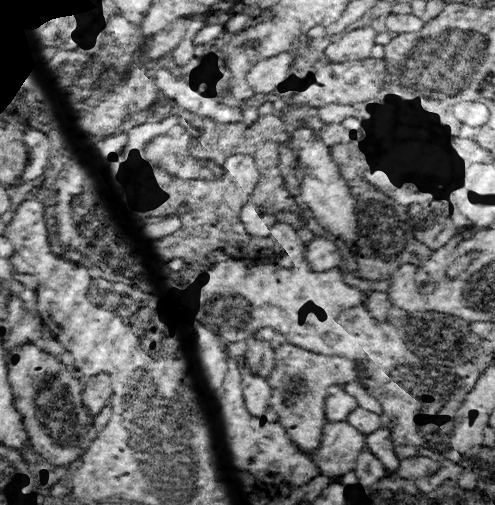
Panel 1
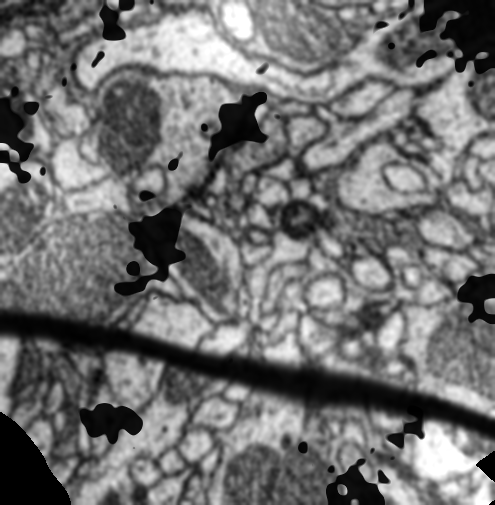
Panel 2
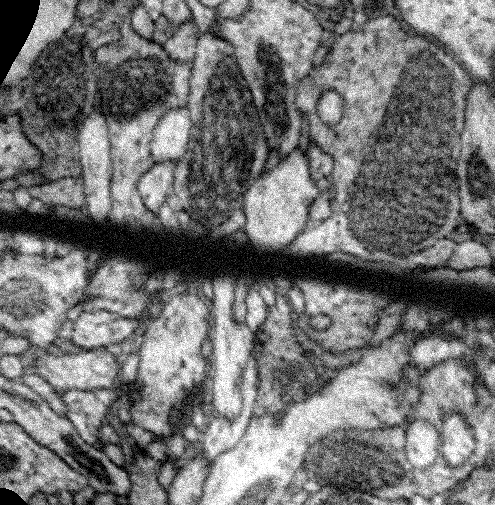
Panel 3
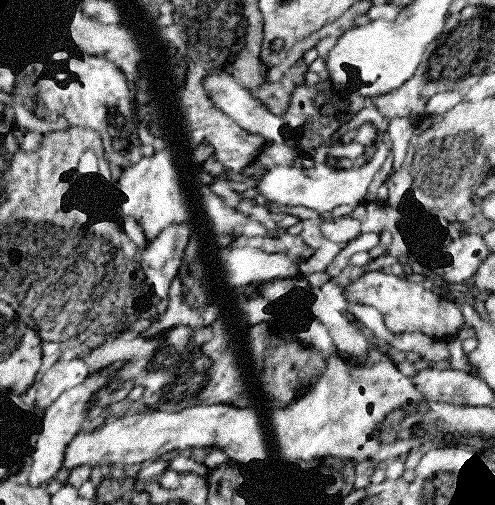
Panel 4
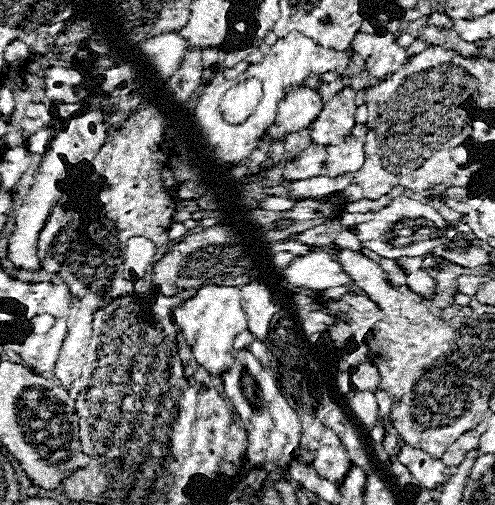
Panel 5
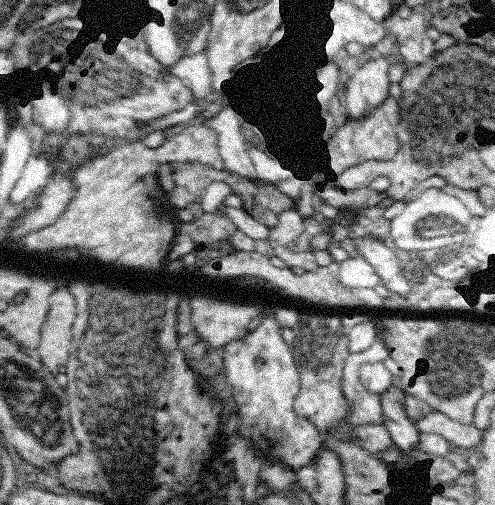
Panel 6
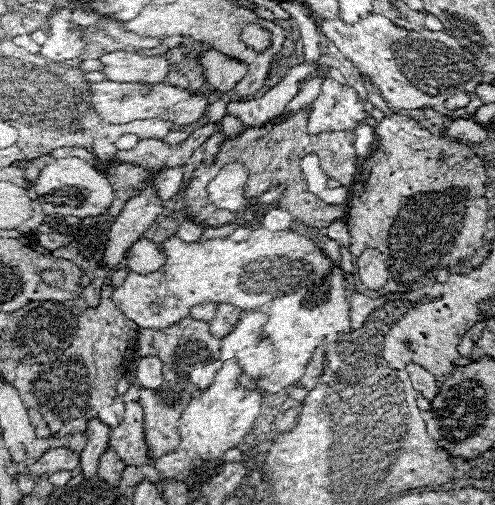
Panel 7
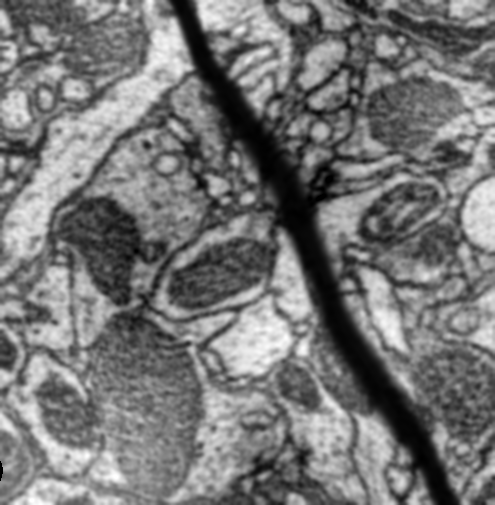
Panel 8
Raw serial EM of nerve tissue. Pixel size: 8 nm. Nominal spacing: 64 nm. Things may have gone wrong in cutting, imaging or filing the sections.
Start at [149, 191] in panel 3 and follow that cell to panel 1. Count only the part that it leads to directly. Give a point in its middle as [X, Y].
[340, 402]

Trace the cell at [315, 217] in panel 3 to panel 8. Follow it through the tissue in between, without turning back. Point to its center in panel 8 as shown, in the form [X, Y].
[214, 365]

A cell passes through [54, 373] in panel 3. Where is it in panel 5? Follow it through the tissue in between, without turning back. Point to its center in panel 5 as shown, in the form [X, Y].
[299, 110]

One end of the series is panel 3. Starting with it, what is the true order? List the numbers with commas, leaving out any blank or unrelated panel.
3, 4, 8, 2, 5, 6, 7, 1

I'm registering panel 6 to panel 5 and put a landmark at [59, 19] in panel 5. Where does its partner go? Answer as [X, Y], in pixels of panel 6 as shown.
[39, 29]

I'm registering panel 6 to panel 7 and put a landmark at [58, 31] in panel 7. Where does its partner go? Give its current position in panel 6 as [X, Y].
[419, 27]

